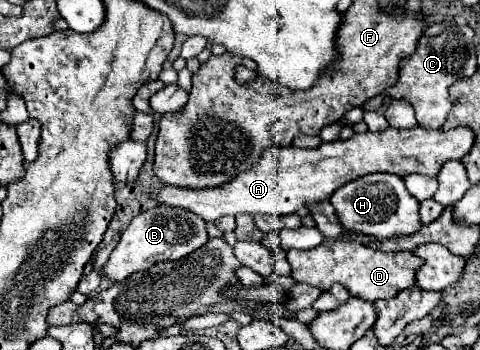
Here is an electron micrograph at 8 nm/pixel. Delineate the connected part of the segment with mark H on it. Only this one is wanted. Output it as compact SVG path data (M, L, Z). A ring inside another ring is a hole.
M374 173L368 177L358 177L348 185L342 185L332 193L330 203L338 215L344 229L358 231L364 235L374 235L376 239L392 239L414 235L422 229L418 207L420 203L406 191L404 179L388 173Z

